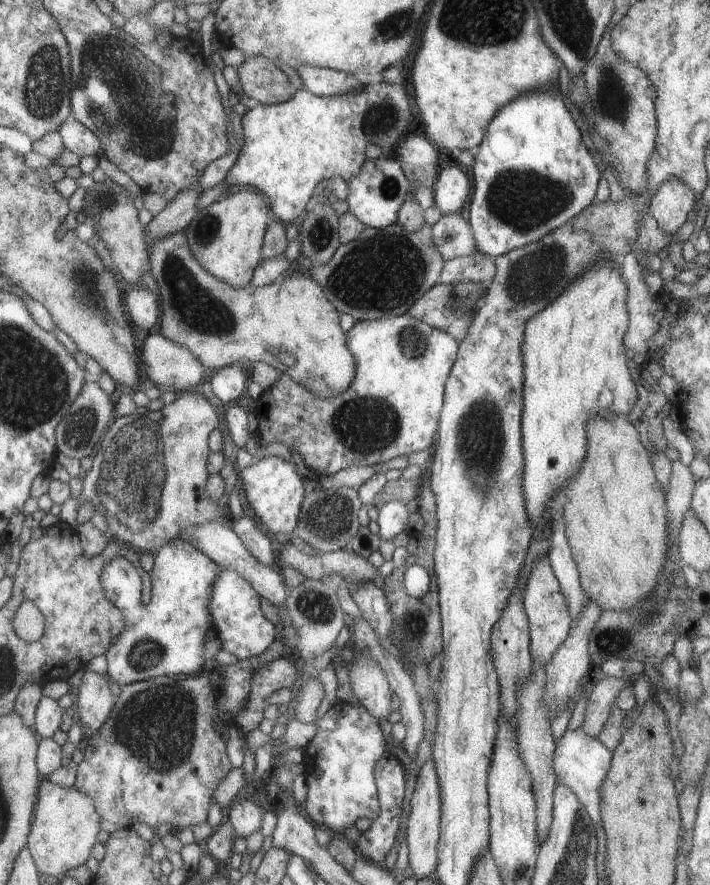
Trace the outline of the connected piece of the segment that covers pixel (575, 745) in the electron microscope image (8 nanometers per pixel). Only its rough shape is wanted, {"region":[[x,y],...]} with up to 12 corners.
{"region":[[565,730],[551,768],[602,826],[599,784],[612,752],[583,730]]}

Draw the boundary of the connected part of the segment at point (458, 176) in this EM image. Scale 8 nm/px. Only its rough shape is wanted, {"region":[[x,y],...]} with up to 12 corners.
{"region":[[459,166],[438,169],[433,202],[442,215],[459,213],[471,182]]}

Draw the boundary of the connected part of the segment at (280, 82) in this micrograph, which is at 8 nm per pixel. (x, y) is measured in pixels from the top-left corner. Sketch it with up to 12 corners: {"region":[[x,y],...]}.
{"region":[[267,58],[235,69],[237,91],[262,105],[281,104],[296,91]]}

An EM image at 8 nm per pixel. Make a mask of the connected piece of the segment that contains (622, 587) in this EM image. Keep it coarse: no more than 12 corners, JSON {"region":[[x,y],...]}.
{"region":[[625,414],[591,416],[560,491],[586,597],[629,610],[665,564],[665,495]]}

